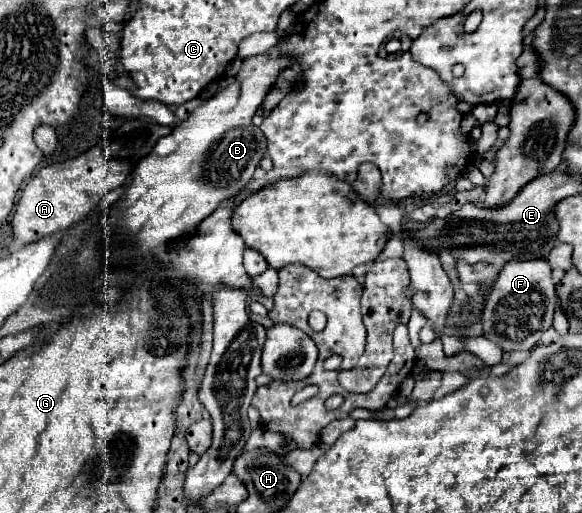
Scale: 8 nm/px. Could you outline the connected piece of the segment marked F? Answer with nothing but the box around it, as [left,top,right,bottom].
[483,258,555,352]

